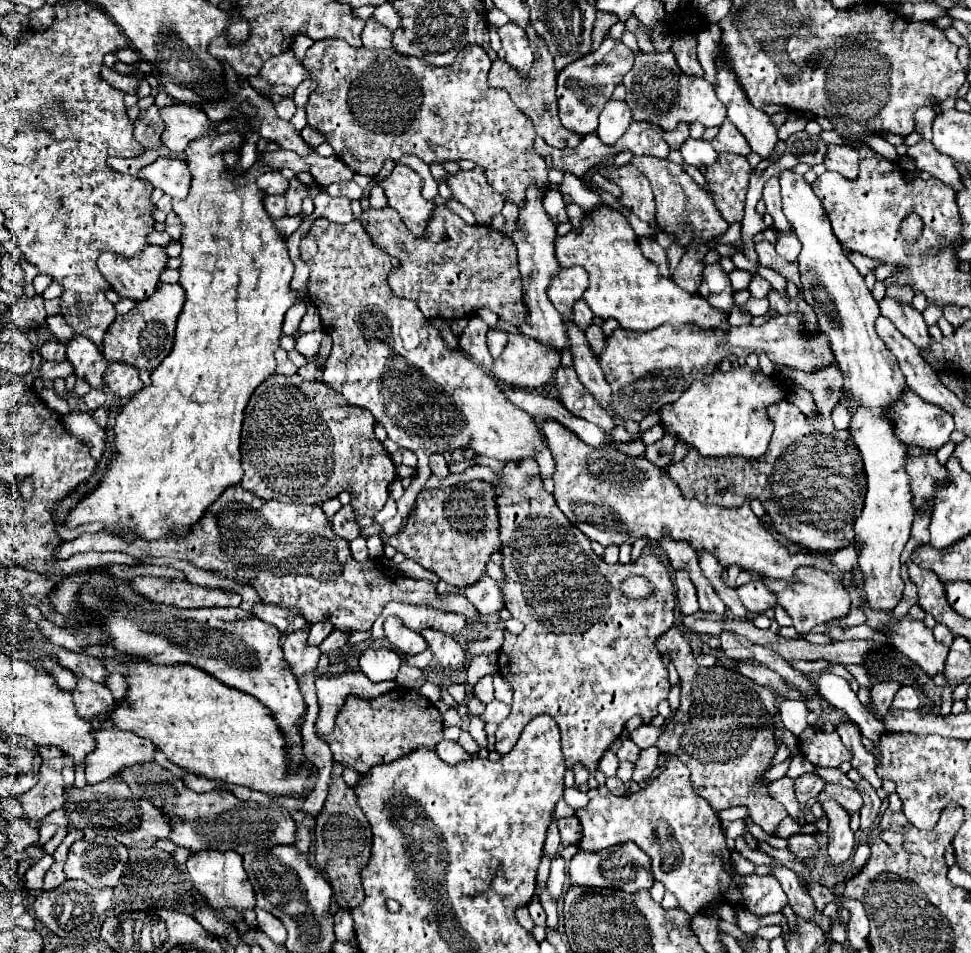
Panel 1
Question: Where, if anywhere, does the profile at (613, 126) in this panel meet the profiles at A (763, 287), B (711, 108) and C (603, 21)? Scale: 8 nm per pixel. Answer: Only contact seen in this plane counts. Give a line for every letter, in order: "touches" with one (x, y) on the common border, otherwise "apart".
A: apart
B: touches (629, 109)
C: apart

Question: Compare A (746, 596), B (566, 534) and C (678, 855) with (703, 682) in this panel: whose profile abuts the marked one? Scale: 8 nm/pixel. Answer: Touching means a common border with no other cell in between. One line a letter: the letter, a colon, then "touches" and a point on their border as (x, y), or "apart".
A: apart
B: touches (658, 638)
C: touches (691, 781)

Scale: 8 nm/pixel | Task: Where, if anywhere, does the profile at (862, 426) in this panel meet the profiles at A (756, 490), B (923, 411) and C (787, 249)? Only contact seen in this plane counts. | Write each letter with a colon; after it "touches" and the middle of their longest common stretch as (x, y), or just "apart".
A: touches (864, 481)
B: touches (895, 431)
C: touches (799, 242)

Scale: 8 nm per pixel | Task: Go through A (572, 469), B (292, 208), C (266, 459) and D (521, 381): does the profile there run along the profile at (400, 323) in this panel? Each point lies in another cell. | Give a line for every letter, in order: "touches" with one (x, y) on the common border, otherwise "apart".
A: touches (543, 435)
B: apart
C: touches (347, 403)
D: touches (496, 380)

